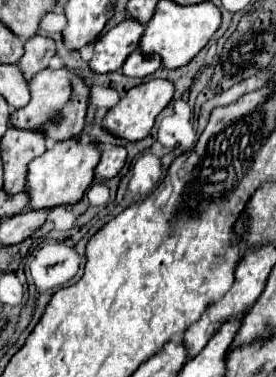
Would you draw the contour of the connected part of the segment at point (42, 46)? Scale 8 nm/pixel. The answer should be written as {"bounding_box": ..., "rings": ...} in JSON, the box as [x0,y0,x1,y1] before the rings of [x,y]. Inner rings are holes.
{"bounding_box":[19,35,57,79],"rings":[[[33,35],[31,39],[25,41],[25,55],[19,59],[19,67],[27,79],[31,79],[35,73],[45,69],[55,55],[57,45],[51,37],[43,35]]]}

